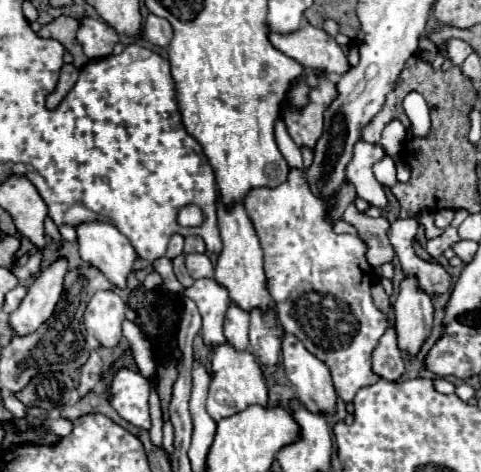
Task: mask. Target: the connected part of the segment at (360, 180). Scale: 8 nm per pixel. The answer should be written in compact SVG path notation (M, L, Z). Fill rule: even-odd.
M359 140L353 150L353 160L347 166L347 180L355 184L357 196L367 200L371 206L387 206L387 196L383 186L375 180L373 164L385 156L383 148L379 144L369 144L365 140Z

